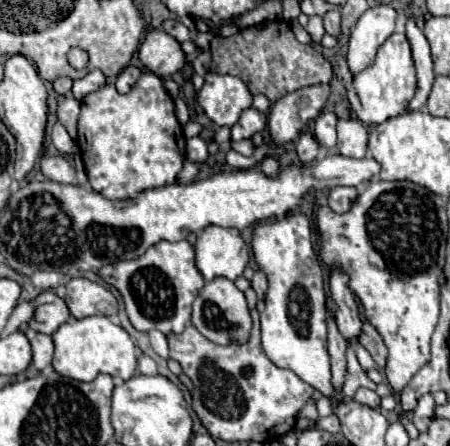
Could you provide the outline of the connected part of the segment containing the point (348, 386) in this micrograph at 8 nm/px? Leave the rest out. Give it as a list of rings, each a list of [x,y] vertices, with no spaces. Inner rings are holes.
[[[353,346],[347,348],[347,380],[345,380],[345,386],[343,386],[343,394],[353,398],[355,390],[359,386],[367,386],[367,388],[375,388],[375,384],[367,378],[367,374],[361,370],[357,358],[355,358],[355,352],[353,352]]]

